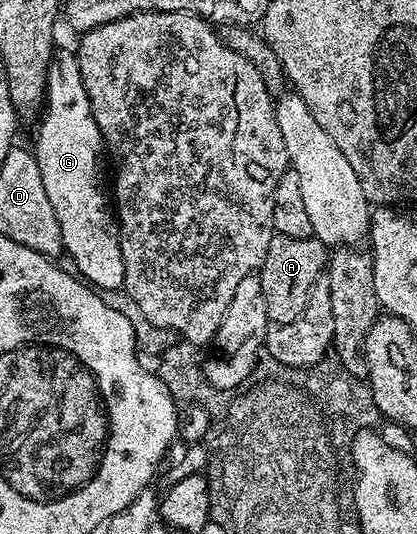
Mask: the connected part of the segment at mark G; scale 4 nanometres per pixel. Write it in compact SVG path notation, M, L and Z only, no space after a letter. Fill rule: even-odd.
M56 57L52 61L47 69L47 92L42 114L43 123L39 126L39 139L33 145L33 153L40 166L46 195L61 226L66 257L75 261L74 269L92 287L103 292L118 291L125 276L119 223L116 211L109 205L108 195L107 198L103 195L99 153L102 155L105 147L81 80L78 57Z

